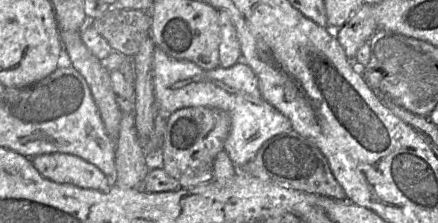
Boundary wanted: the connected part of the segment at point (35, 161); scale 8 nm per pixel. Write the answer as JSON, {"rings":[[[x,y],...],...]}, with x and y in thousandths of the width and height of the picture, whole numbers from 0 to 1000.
{"rings":[[[98,691],[75,704],[71,726],[98,794],[135,825],[231,861],[247,861],[256,834],[221,744],[164,691]]]}

